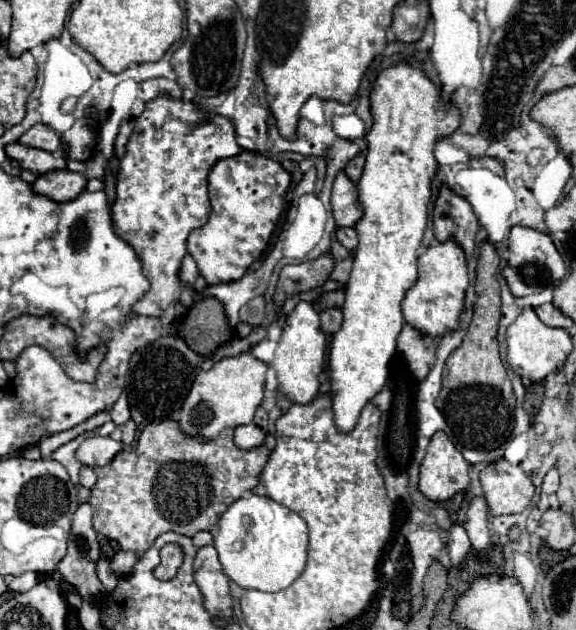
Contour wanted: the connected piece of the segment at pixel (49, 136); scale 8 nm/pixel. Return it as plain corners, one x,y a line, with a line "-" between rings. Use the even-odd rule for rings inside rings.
35,124
33,128
29,128
19,138
19,144
31,146
31,148
41,148
41,150
47,150
47,152
57,152
61,148
59,136
45,124

